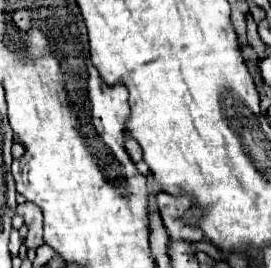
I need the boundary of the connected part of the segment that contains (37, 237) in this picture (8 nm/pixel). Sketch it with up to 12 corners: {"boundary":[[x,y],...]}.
{"boundary":[[30,201],[16,207],[28,235],[24,243],[44,243],[42,209]]}

